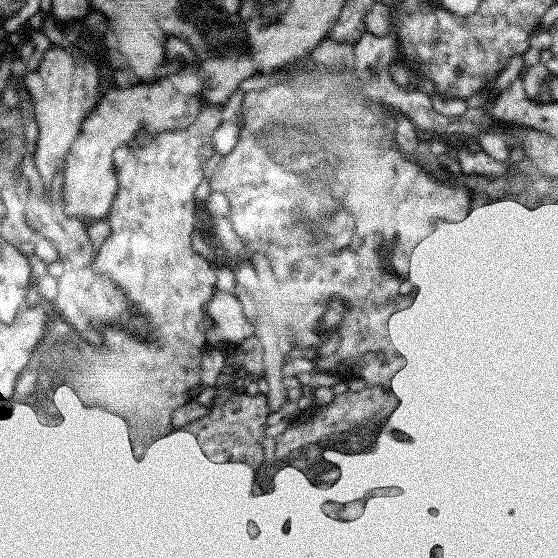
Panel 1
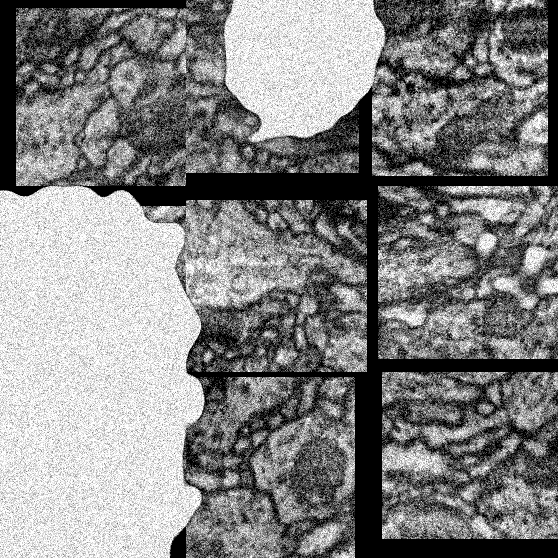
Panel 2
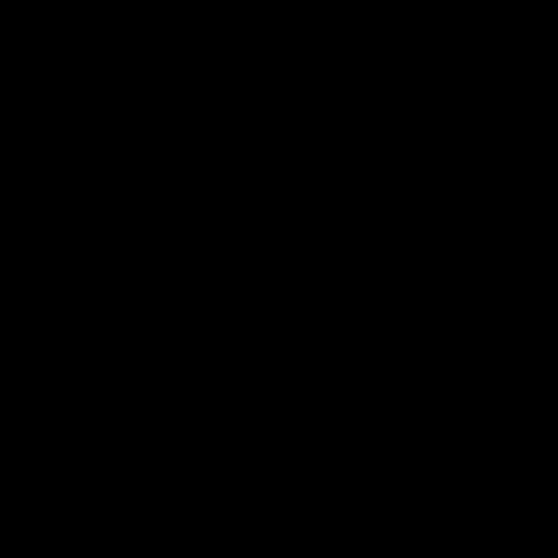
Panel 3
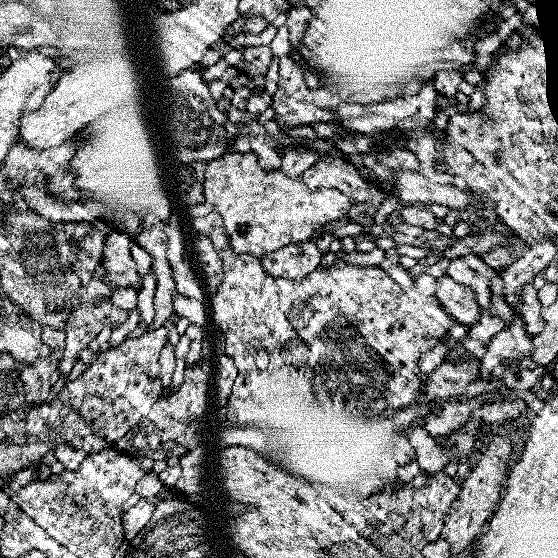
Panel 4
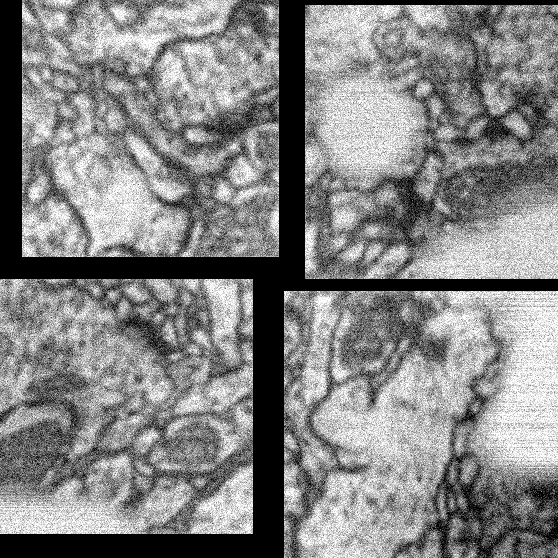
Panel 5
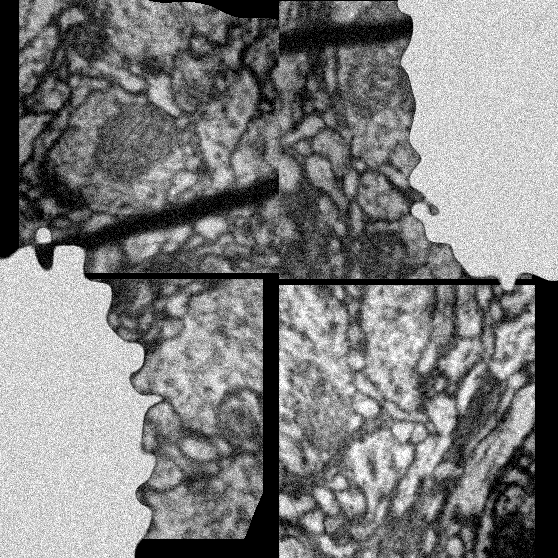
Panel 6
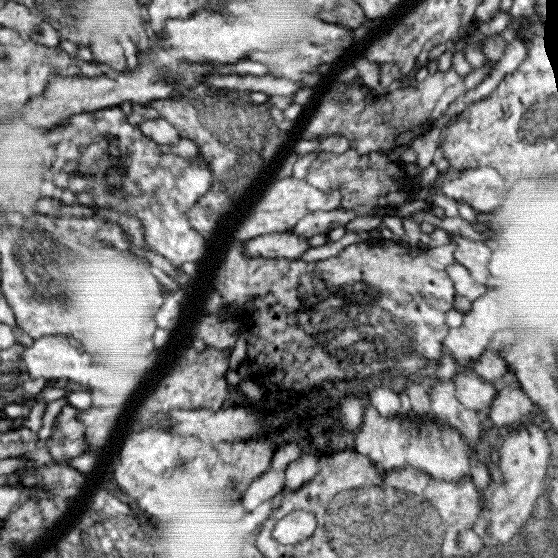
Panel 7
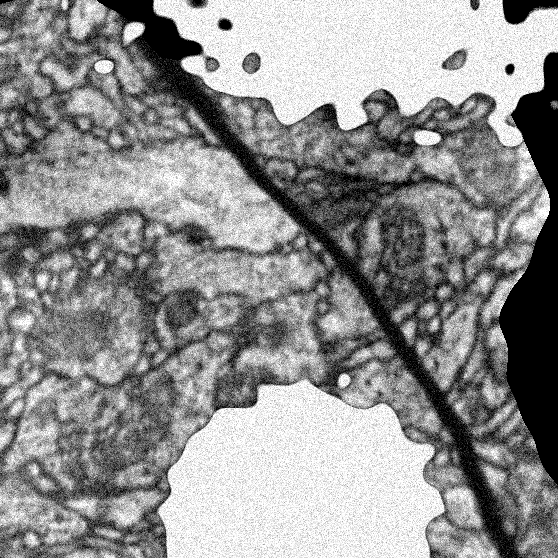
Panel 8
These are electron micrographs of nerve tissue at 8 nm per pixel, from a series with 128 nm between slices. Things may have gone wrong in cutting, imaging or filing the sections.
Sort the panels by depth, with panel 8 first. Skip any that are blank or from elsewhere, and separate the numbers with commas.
8, 2, 6, 7, 4, 1, 5

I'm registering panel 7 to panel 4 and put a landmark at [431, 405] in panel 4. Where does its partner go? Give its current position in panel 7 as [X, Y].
[454, 378]

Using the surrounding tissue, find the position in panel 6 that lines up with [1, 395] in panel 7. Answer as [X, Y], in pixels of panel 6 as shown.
[65, 31]

